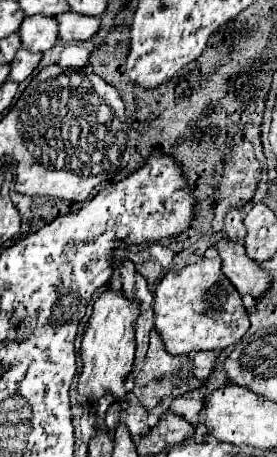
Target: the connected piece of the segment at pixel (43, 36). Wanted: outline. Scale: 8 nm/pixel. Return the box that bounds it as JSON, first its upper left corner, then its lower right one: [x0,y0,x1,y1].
[18,16,58,52]

